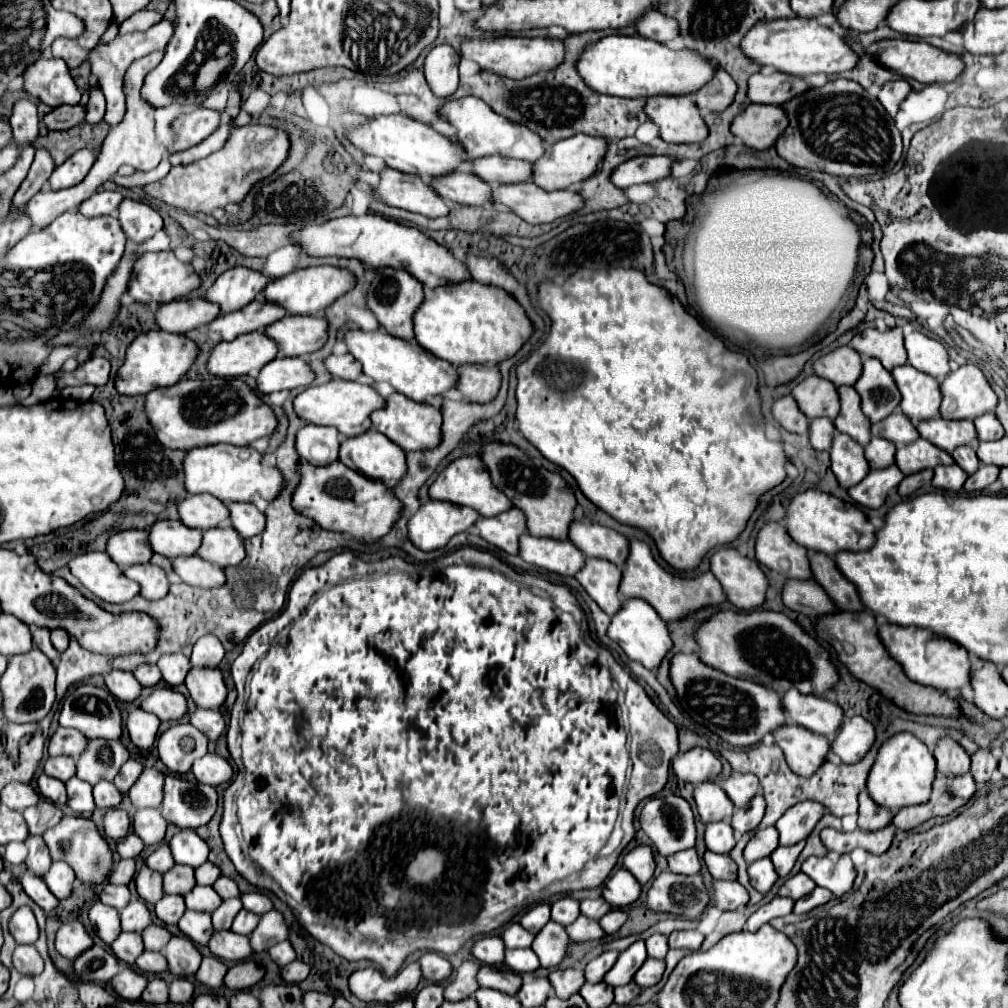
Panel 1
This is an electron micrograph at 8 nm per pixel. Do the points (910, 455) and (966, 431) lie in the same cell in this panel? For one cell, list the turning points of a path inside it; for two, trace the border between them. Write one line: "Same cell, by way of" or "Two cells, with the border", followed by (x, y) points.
Two cells, with the border (920, 437), (929, 441), (932, 445), (943, 449), (946, 453), (952, 454)

